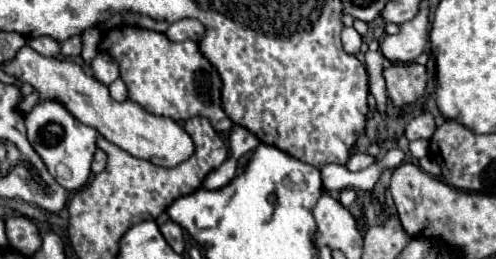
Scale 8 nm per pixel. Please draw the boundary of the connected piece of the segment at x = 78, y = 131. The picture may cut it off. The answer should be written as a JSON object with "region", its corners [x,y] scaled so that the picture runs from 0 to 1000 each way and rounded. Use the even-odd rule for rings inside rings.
{"region":[[[111,390],[75,398],[67,429],[50,452],[50,490],[54,490],[58,552],[79,591],[79,606],[87,614],[87,629],[95,637],[111,699],[135,737],[167,730],[183,676],[188,591],[196,583],[196,560],[192,560],[196,506],[179,483],[159,475],[123,398],[111,398]]]}

